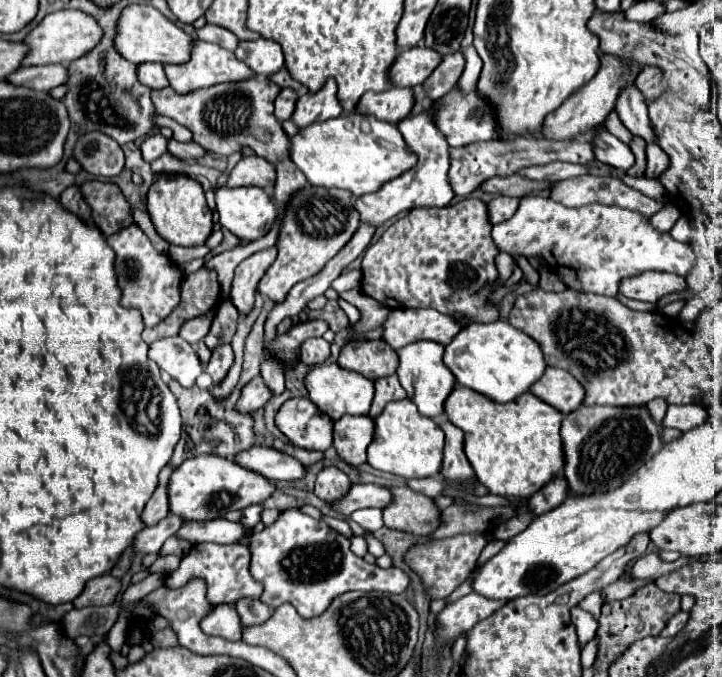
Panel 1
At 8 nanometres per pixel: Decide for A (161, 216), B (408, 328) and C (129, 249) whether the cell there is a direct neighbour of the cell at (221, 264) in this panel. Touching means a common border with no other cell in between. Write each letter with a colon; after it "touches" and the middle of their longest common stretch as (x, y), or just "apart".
A: apart
B: apart
C: apart

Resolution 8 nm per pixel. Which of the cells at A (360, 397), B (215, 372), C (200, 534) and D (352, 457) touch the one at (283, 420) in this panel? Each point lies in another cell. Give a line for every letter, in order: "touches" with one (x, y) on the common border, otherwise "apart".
A: touches (319, 409)
B: apart
C: apart
D: touches (333, 434)

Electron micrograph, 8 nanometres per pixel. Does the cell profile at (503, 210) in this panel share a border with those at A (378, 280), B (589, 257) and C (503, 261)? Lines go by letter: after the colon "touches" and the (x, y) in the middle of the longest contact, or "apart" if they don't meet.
A: touches (487, 215)
B: touches (510, 217)
C: apart

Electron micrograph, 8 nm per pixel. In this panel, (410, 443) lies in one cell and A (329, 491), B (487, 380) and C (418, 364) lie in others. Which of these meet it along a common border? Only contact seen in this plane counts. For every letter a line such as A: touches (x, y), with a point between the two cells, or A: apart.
A: apart
B: apart
C: touches (418, 410)

